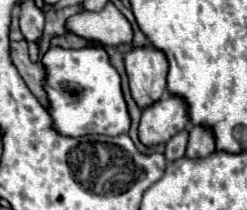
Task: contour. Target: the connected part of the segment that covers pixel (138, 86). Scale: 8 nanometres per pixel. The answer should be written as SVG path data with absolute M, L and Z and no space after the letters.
M147 44L131 48L123 56L123 62L129 76L133 100L139 104L139 108L155 104L167 90L167 56Z

